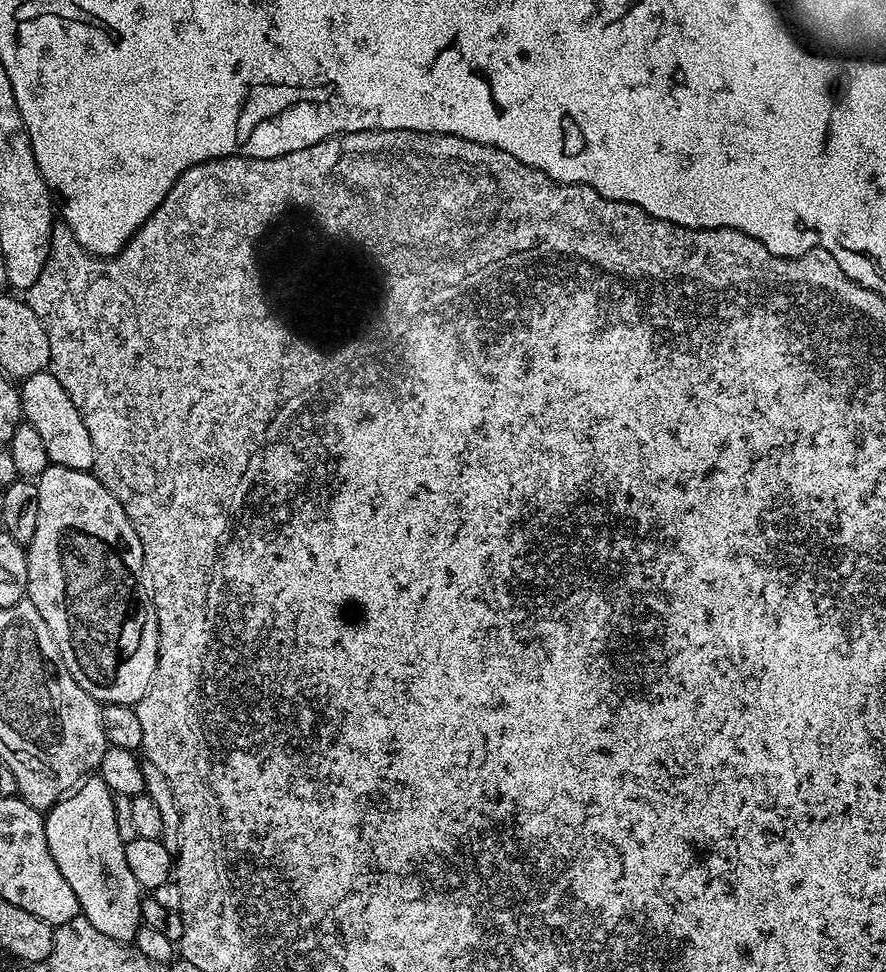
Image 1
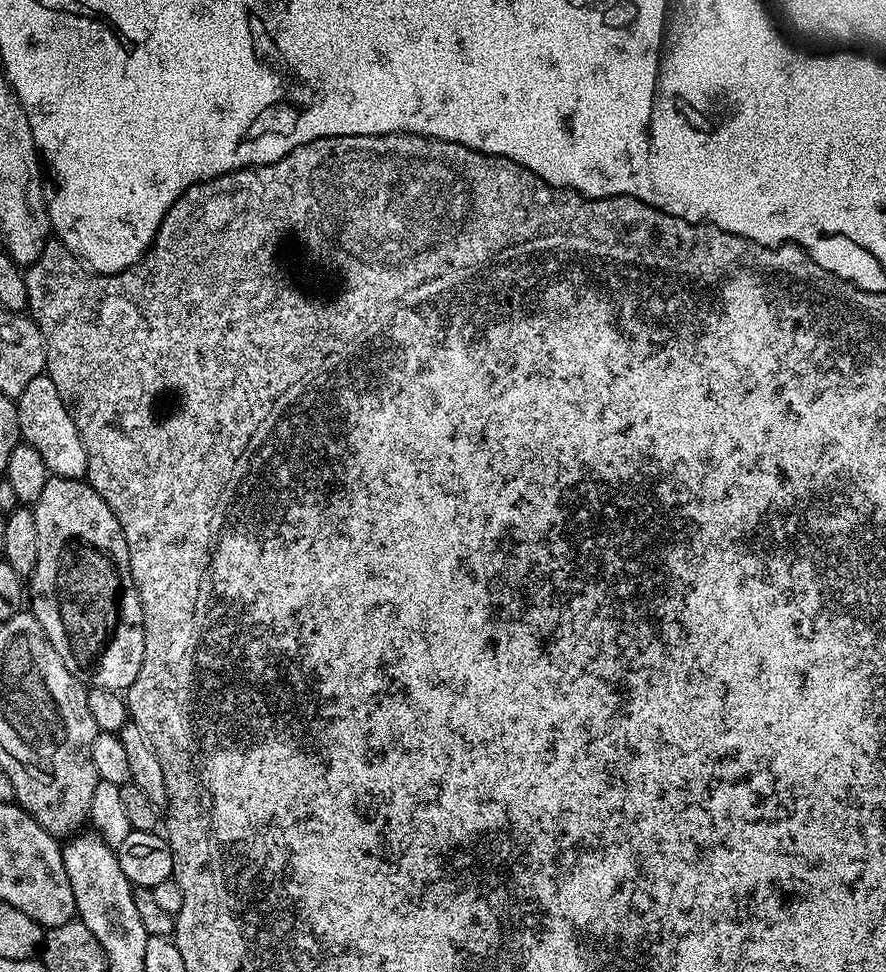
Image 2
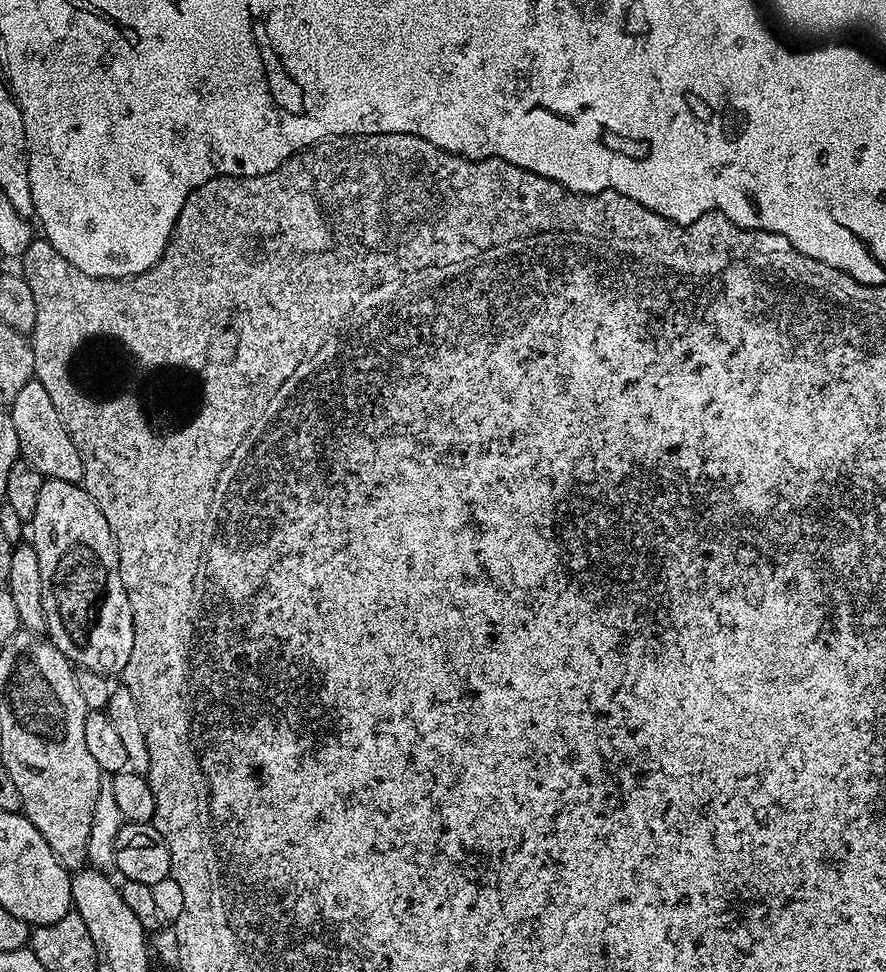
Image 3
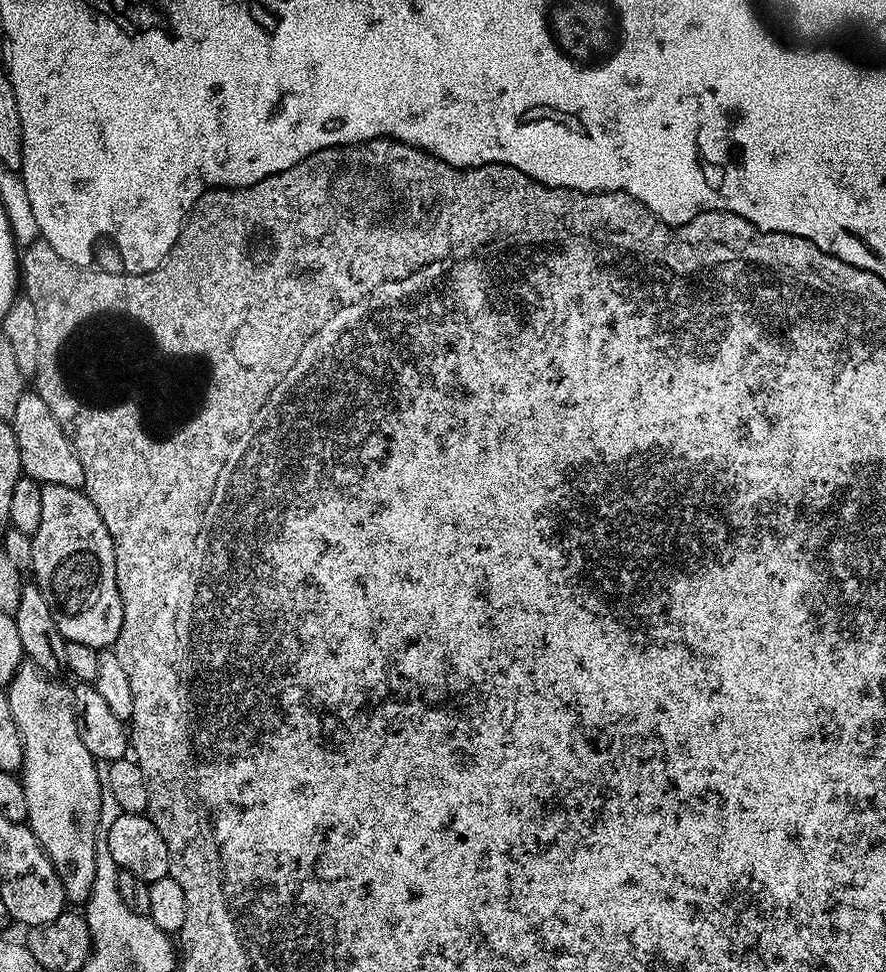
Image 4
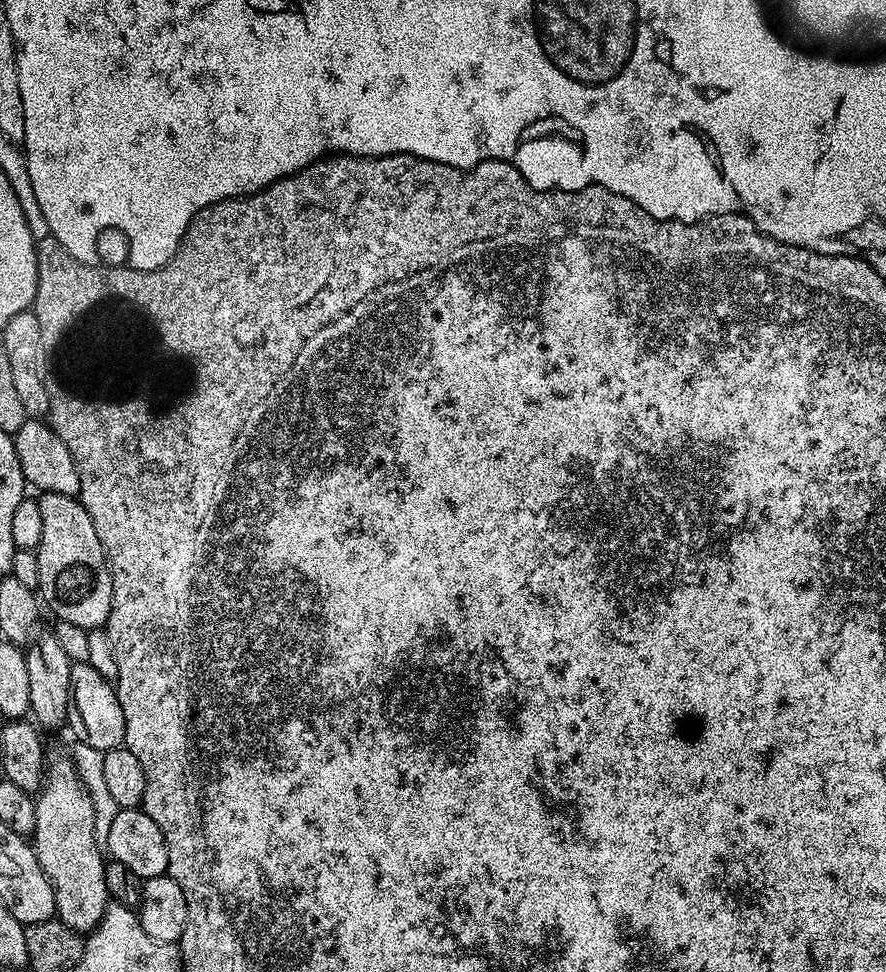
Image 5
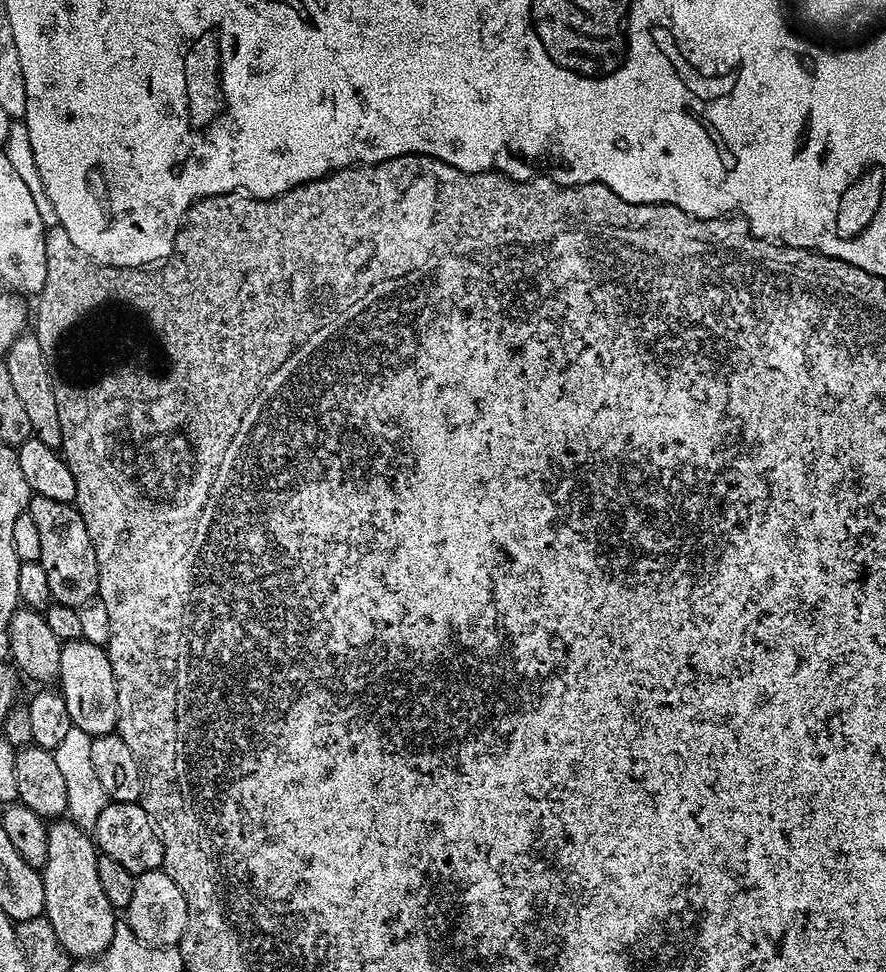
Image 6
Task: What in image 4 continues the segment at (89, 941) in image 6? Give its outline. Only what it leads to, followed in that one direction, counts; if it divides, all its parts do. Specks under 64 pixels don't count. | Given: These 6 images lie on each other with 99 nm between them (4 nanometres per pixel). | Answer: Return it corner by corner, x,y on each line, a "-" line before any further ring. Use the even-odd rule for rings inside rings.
25,662
14,674
6,689
14,722
18,722
18,734
24,743
22,779
26,790
26,821
34,838
44,847
58,878
62,882
65,901
80,904
92,895
96,851
94,838
100,821
100,779
96,769
98,761
82,743
76,721
76,701
71,687
67,688
55,675
42,671
37,664

